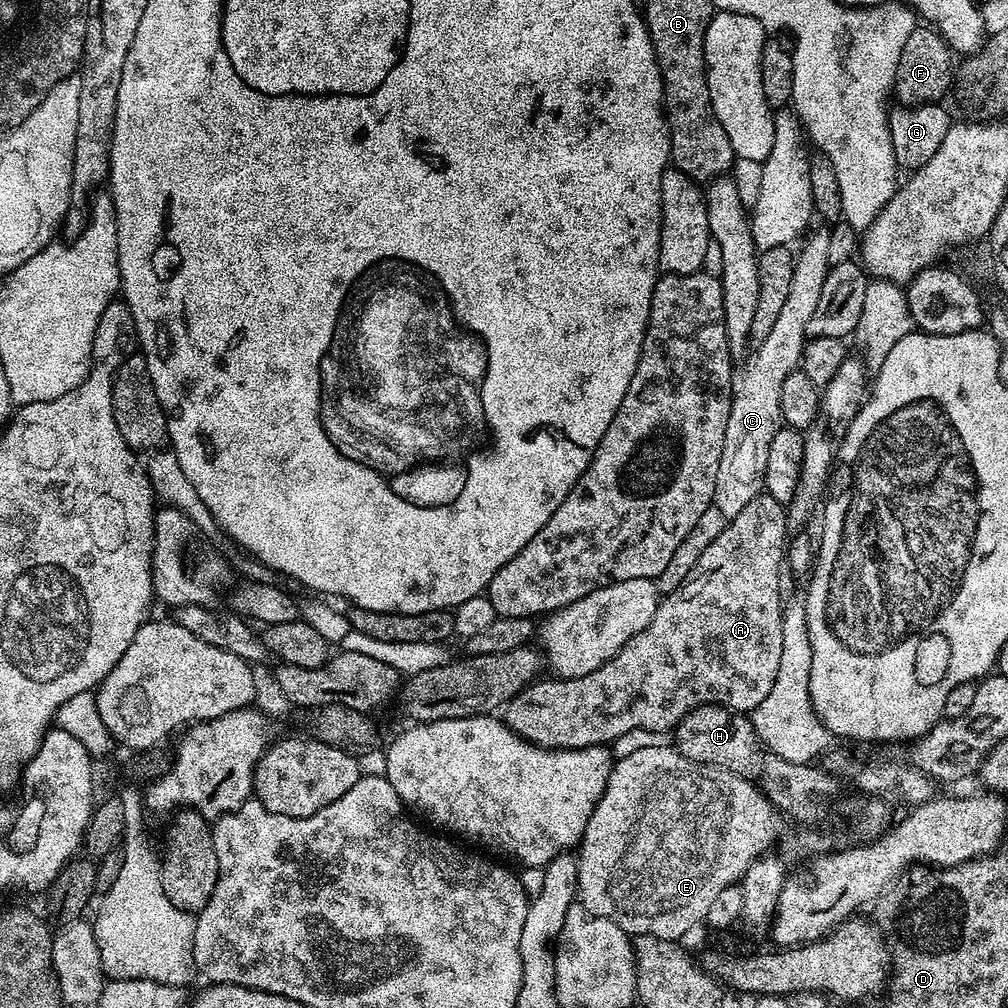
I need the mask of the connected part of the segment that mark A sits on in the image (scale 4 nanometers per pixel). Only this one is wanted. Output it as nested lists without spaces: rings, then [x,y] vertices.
[[[761,494],[751,499],[739,511],[737,517],[729,519],[725,523],[722,534],[718,534],[718,538],[714,538],[714,542],[710,542],[710,546],[706,546],[702,558],[698,558],[698,566],[694,566],[694,570],[690,570],[686,582],[682,582],[682,586],[678,586],[678,590],[667,593],[661,599],[660,604],[656,607],[654,618],[650,618],[650,626],[646,626],[646,630],[634,634],[634,638],[630,638],[630,642],[626,642],[626,646],[622,646],[622,650],[618,650],[618,654],[614,654],[614,658],[610,658],[610,662],[606,662],[590,674],[582,674],[582,678],[574,678],[573,680],[559,678],[544,680],[545,678],[540,678],[529,684],[513,700],[504,705],[502,709],[504,723],[514,729],[523,740],[529,740],[537,748],[589,748],[595,744],[611,745],[613,740],[622,738],[622,734],[630,734],[630,730],[667,733],[667,728],[668,731],[675,729],[687,712],[703,704],[720,704],[723,708],[730,708],[734,712],[751,714],[758,706],[758,702],[762,702],[762,698],[766,698],[766,694],[770,694],[770,689],[774,686],[774,678],[778,674],[778,662],[782,659],[784,610],[778,594],[778,572],[779,567],[786,562],[786,545],[789,539],[790,527],[785,505],[778,503],[773,496],[767,494]]]

